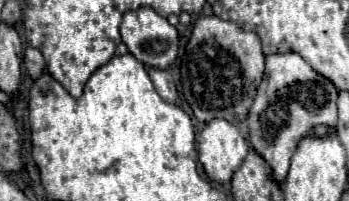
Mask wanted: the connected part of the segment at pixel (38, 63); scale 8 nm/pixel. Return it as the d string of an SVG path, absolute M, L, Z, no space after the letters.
M28 47L26 53L24 53L24 65L28 69L28 73L32 75L32 79L36 79L44 69L46 69L46 63L44 63L44 57L38 49L34 47Z

